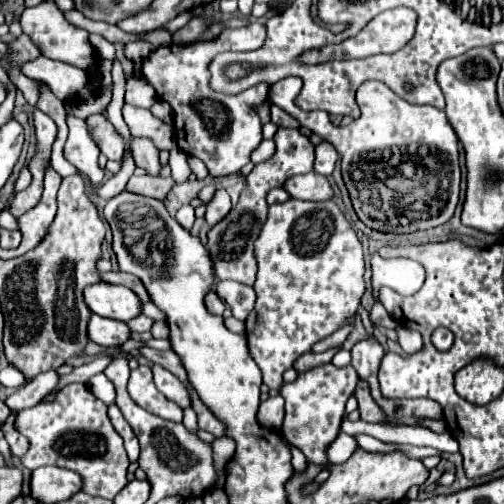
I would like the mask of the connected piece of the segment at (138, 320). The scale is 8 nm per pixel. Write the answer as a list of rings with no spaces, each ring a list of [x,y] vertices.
[[[139,314],[139,316],[135,316],[135,320],[131,320],[131,322],[127,322],[127,326],[131,332],[143,333],[151,330],[153,325],[153,320],[148,318],[147,316],[143,316],[143,314]]]

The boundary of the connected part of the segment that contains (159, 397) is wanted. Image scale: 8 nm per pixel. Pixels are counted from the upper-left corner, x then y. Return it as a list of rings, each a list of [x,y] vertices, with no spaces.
[[[139,366],[131,372],[129,378],[129,396],[147,412],[153,412],[159,418],[171,420],[171,422],[181,422],[183,420],[183,410],[171,402],[169,398],[165,398],[153,384],[153,372],[149,366]]]

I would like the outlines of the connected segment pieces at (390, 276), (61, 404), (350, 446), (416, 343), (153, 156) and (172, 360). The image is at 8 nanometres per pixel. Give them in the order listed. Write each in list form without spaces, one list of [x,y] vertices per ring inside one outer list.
[[[379,254],[371,258],[371,284],[373,284],[373,298],[379,300],[379,290],[383,286],[395,288],[399,294],[409,296],[415,294],[425,280],[425,270],[407,258],[391,258],[383,260]]]
[[[67,384],[55,394],[51,402],[39,402],[33,408],[21,410],[15,418],[15,428],[29,440],[27,452],[19,458],[19,462],[25,468],[35,470],[39,466],[59,466],[59,468],[73,470],[83,478],[83,492],[107,500],[113,500],[117,492],[121,492],[121,488],[127,484],[125,474],[127,474],[129,460],[123,448],[123,440],[109,422],[107,406],[101,400],[97,400],[85,384]]]
[[[341,432],[335,438],[335,442],[329,446],[329,462],[333,462],[333,464],[345,462],[357,448],[359,448],[357,440],[353,436],[347,436],[347,434]]]
[[[397,326],[395,330],[399,334],[399,344],[407,354],[413,354],[421,348],[421,336],[415,330],[409,330],[409,328],[403,328],[403,326]]]
[[[131,136],[131,150],[137,166],[145,168],[151,176],[157,176],[161,170],[159,164],[159,148],[149,138],[135,138]]]
[[[147,346],[139,348],[139,352],[141,352],[141,356],[147,358],[149,362],[167,368],[167,370],[173,372],[177,378],[181,378],[183,382],[187,382],[187,374],[185,374],[185,370],[183,370],[183,366],[181,366],[181,362],[179,362],[179,358],[177,358],[175,352],[171,352],[171,350],[161,352],[161,350],[153,350],[153,348],[147,348]]]

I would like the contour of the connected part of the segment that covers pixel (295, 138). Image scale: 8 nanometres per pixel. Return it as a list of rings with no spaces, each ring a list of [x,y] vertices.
[[[279,128],[273,140],[277,144],[277,152],[269,160],[265,160],[263,164],[257,164],[253,168],[253,172],[247,176],[247,188],[241,192],[237,206],[233,206],[229,216],[223,222],[219,222],[217,226],[213,226],[209,232],[207,248],[211,252],[211,258],[215,264],[215,276],[219,280],[235,280],[235,282],[243,282],[249,286],[255,282],[257,264],[253,258],[253,242],[259,236],[261,226],[267,216],[265,196],[267,196],[269,188],[283,186],[283,182],[287,178],[291,178],[295,174],[307,174],[313,170],[313,160],[315,160],[313,148],[315,146],[309,142],[309,138],[299,134],[299,130]]]

